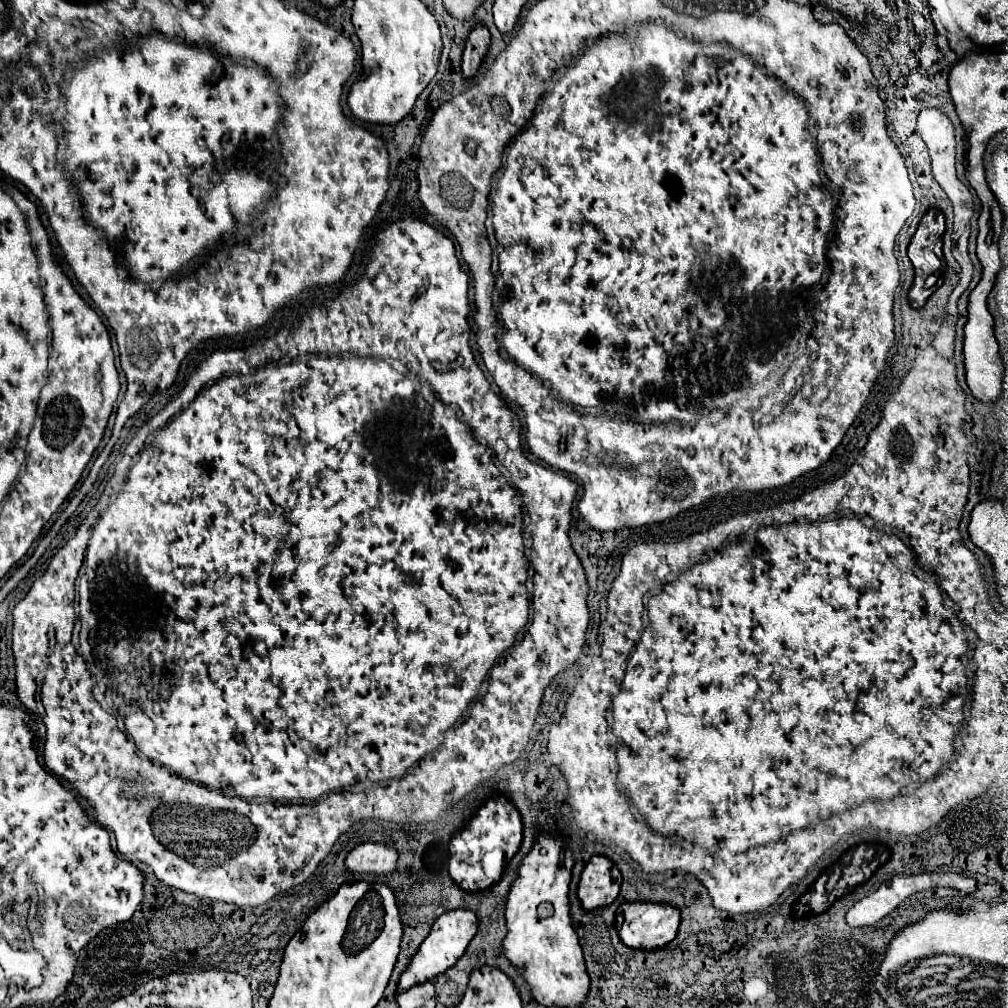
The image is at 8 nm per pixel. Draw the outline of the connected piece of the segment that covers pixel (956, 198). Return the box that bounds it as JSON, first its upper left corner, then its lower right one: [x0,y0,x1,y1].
[918,108,974,272]

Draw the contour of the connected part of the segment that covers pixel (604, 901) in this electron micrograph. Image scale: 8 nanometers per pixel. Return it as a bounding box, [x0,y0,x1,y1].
[578,856,620,912]

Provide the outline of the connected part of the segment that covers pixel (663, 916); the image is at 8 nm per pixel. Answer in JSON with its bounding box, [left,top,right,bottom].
[614,902,680,950]

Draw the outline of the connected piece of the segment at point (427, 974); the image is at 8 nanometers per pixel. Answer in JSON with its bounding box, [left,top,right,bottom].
[396,910,478,996]

